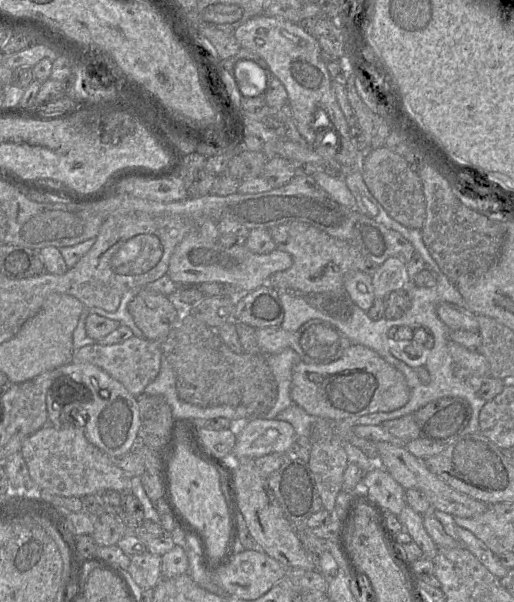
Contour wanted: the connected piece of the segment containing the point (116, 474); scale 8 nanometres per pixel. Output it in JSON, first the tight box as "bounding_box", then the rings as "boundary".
{"bounding_box":[21,423,131,497],"boundary":[[[49,423],[27,436],[21,453],[38,490],[63,497],[95,495],[101,491],[131,492],[131,478],[111,458],[91,444],[82,426],[54,428]]]}

